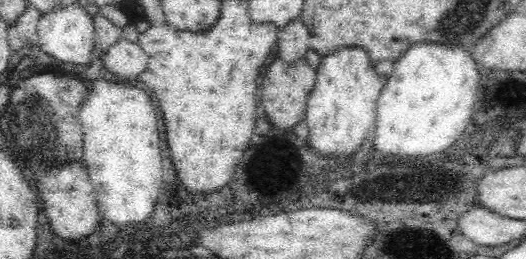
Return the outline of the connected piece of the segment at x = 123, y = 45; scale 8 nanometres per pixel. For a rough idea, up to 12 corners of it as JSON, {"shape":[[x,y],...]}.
{"shape":[[121,36],[103,52],[105,68],[137,78],[147,55]]}

